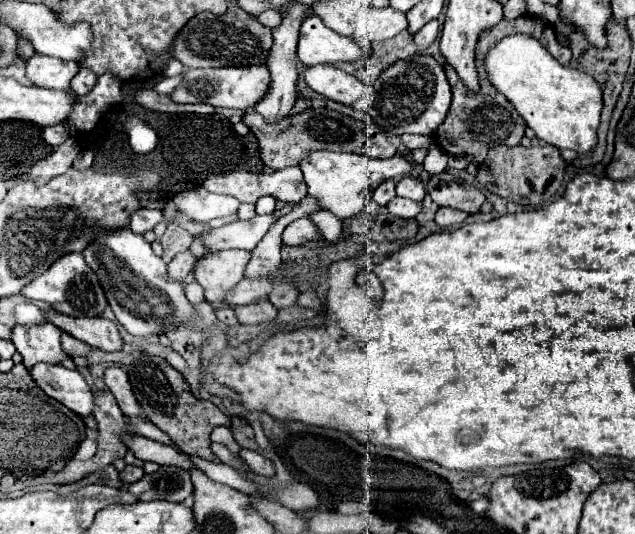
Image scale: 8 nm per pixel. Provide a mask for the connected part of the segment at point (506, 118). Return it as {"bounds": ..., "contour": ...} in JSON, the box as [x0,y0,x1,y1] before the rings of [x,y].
{"bounds":[436,28,526,164],"contour":[[[500,28],[484,32],[478,40],[478,46],[476,46],[476,68],[480,72],[480,86],[482,86],[480,94],[468,92],[468,88],[464,88],[464,84],[456,76],[456,72],[452,72],[452,68],[448,68],[448,64],[444,64],[446,76],[448,76],[450,86],[452,86],[452,106],[450,106],[448,116],[444,118],[440,128],[436,130],[436,142],[440,144],[440,148],[444,152],[448,152],[452,156],[472,154],[478,160],[478,164],[484,160],[486,152],[494,146],[500,146],[500,144],[516,146],[516,144],[520,144],[524,130],[526,130],[524,118],[516,112],[516,108],[512,108],[512,104],[508,104],[506,96],[496,92],[496,88],[490,84],[486,68],[484,68],[488,50],[498,42],[498,32],[500,32]]]}

